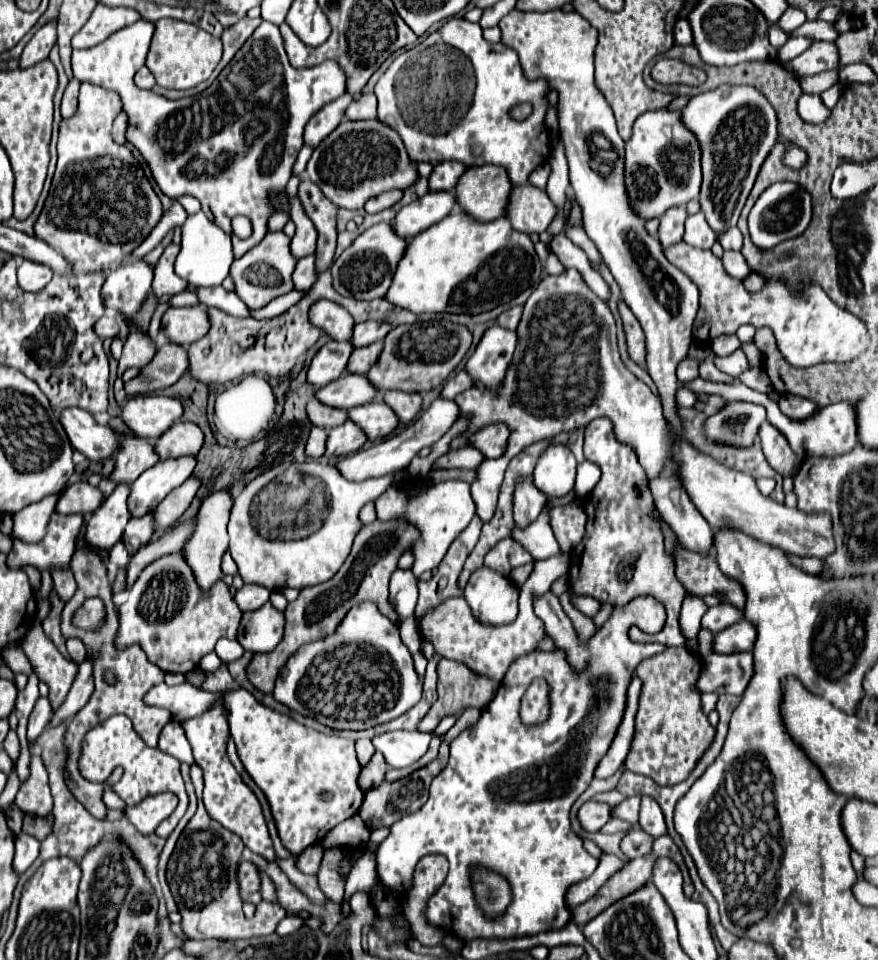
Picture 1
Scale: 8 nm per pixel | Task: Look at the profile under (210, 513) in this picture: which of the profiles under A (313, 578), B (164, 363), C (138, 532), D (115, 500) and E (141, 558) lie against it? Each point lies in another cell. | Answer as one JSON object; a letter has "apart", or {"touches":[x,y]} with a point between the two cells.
{"A":{"touches":[228,521]},"B":"apart","C":"apart","D":"apart","E":{"touches":[191,534]}}

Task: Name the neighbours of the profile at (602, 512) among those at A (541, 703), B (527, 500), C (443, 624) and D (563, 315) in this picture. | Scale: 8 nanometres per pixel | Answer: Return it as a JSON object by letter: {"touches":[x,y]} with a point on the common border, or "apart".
{"A":"apart","B":"apart","C":{"touches":[569,564]},"D":{"touches":[621,443]}}

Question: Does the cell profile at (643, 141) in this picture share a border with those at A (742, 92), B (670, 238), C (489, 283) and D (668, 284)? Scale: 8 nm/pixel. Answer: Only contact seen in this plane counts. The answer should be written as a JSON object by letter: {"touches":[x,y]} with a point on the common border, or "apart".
{"A":{"touches":[699,149]},"B":{"touches":[669,208]},"C":"apart","D":{"touches":[625,188]}}

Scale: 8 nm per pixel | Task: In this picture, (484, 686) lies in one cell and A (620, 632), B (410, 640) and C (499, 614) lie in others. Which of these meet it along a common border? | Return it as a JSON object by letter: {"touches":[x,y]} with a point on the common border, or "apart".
{"A":{"touches":[493,697]},"B":"apart","C":"apart"}

